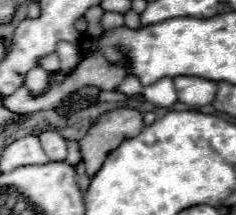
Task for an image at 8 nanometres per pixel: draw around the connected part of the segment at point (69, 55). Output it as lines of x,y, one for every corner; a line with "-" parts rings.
57,42
57,56
61,58
61,70
71,72
81,62
81,50
71,42

